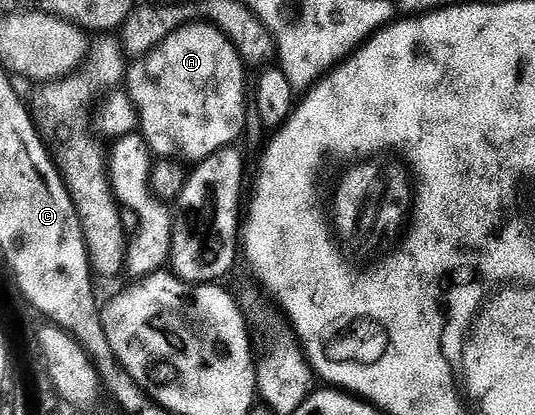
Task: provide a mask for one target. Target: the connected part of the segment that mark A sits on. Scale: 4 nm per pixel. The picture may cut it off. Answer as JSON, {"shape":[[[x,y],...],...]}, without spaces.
{"shape":[[[207,22],[184,24],[177,32],[167,36],[153,52],[149,52],[147,56],[143,57],[142,63],[133,64],[136,65],[133,68],[131,65],[126,72],[126,92],[139,112],[138,128],[143,135],[144,143],[157,157],[180,158],[176,156],[185,156],[186,159],[192,160],[191,162],[199,162],[206,159],[207,156],[213,156],[215,152],[220,152],[237,143],[236,139],[244,132],[244,72],[246,73],[246,65],[241,60],[238,50],[229,42],[226,34],[220,32],[219,28],[215,28],[213,24]]]}

